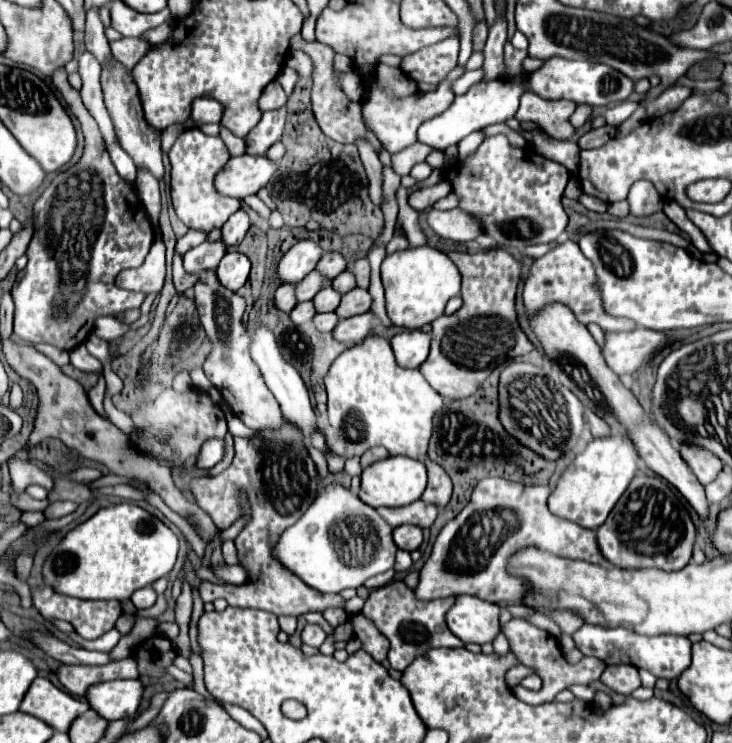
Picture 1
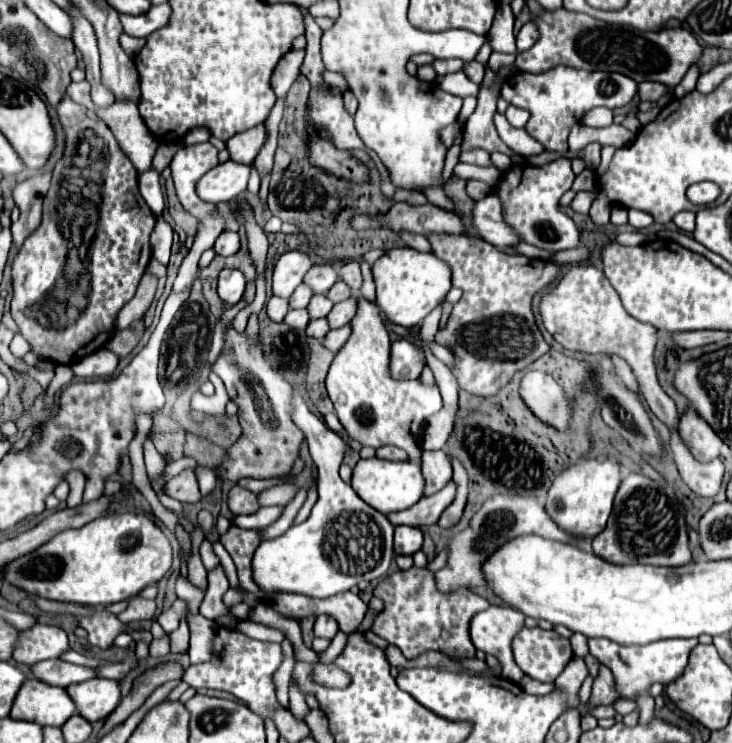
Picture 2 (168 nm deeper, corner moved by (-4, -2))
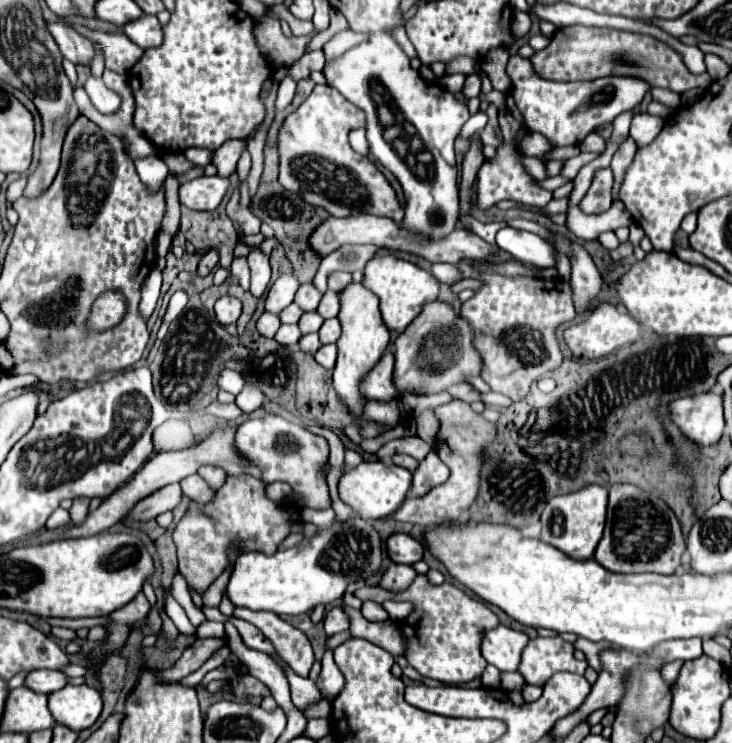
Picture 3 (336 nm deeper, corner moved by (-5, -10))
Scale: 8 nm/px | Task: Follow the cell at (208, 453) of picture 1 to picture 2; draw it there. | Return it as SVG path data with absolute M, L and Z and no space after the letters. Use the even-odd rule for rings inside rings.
M184 469L178 477L174 477L166 485L166 495L170 495L172 499L178 499L182 503L200 501L200 489L198 489L198 481L196 481L196 475L194 475L194 469Z

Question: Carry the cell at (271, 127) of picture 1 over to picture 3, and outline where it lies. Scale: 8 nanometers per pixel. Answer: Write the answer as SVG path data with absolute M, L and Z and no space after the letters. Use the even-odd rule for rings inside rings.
M229 139L217 151L211 153L211 163L217 167L217 175L229 177L231 173L235 173L235 167L237 167L237 161L241 157L243 147L245 147L245 141Z

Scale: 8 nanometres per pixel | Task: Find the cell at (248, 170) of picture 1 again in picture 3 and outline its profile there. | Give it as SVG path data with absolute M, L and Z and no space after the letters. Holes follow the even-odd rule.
M197 177L179 185L179 203L195 211L213 211L219 207L229 181L225 177Z

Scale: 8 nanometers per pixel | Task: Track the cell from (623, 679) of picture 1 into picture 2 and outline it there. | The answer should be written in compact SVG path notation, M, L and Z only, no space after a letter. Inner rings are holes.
M600 667L598 677L594 679L594 687L592 687L592 697L588 701L588 707L596 707L596 705L612 705L614 699L618 699L620 693L616 691L616 681L614 675L608 667Z

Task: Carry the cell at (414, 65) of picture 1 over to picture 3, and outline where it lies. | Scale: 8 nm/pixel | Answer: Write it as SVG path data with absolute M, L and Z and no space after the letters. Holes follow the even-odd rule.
M455 73L455 75L445 75L441 77L441 85L451 91L451 93L457 93L463 89L463 83L465 83L465 75L463 73Z

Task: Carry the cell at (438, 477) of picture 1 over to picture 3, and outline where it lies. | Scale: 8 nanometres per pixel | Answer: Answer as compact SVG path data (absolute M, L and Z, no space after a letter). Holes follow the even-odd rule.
M431 451L415 469L413 473L413 483L411 483L411 495L413 497L421 497L425 493L429 493L433 487L445 483L445 479L449 477L449 469L447 465L439 459L439 455L435 451Z

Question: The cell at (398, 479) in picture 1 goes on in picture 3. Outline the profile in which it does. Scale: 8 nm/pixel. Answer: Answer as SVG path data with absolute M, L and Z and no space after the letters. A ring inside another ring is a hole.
M363 461L361 465L345 471L343 477L339 479L341 501L369 521L391 517L397 511L397 507L405 501L409 489L411 489L411 473L399 465L389 467L381 461Z

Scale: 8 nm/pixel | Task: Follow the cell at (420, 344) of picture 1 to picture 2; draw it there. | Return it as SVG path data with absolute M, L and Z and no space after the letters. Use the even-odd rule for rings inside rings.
M398 339L392 343L392 375L398 379L418 379L424 365L426 365L426 355L424 349L416 347L408 339Z

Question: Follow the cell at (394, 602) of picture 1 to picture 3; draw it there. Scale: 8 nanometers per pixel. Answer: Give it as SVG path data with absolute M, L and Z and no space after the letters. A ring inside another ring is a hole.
M417 575L413 585L407 591L401 593L389 593L381 587L365 585L355 591L359 599L373 599L377 603L383 603L385 599L393 601L411 601L415 603L415 611L401 621L401 631L407 637L407 661L411 667L415 667L423 677L445 681L445 683L461 683L461 681L473 681L481 677L481 673L487 667L487 661L481 655L481 641L485 637L485 631L495 629L499 625L499 617L485 607L481 601L473 598L451 585L431 585L425 575Z

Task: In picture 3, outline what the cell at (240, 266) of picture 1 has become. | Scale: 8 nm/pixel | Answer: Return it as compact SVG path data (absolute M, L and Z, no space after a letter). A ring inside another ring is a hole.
M225 295L215 303L215 313L217 313L217 321L221 325L231 325L241 315L241 301L237 297Z

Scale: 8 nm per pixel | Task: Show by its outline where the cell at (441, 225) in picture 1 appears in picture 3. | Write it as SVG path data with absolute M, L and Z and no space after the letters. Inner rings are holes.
M503 227L497 231L495 237L497 245L511 253L515 259L535 265L535 267L555 267L557 265L557 251L553 245L545 243L545 239L519 231L513 227Z

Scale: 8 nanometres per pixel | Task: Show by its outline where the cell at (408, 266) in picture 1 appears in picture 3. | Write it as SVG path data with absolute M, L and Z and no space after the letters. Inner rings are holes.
M375 255L373 259L369 259L365 265L363 285L379 297L383 321L397 333L403 333L405 327L419 315L421 307L437 299L439 293L439 281L429 271L423 271L417 265L393 255Z

